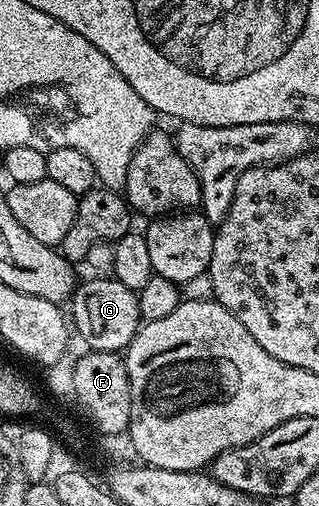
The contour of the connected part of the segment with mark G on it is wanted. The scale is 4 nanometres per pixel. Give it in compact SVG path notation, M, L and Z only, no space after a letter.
M114 278L108 280L88 280L77 283L71 297L72 316L70 312L70 320L74 325L74 332L85 340L87 347L94 352L115 352L127 349L128 343L134 339L138 329L142 324L140 315L140 302L137 293L131 288L122 286L122 282L118 282Z

